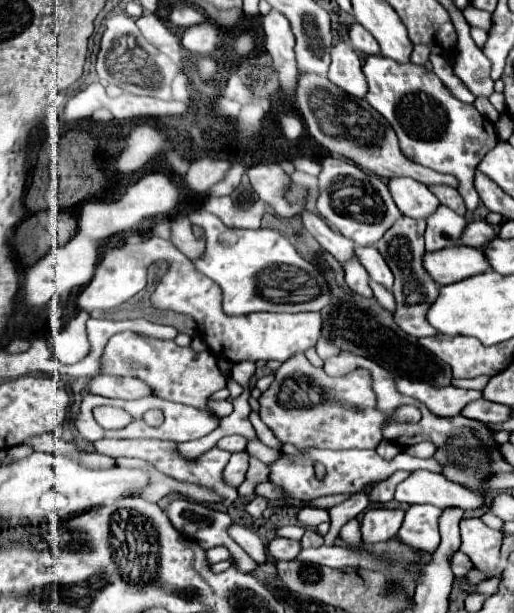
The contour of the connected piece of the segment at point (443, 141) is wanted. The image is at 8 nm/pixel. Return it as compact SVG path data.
M368 56L364 62L368 80L368 104L378 110L396 130L402 154L416 164L432 168L442 174L458 178L458 192L468 210L478 206L478 192L474 188L474 172L480 160L498 144L494 124L488 122L472 104L464 104L442 86L434 72L411 62L398 64L384 56Z

